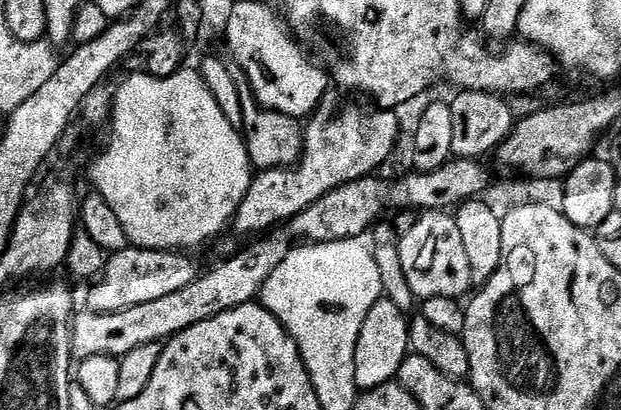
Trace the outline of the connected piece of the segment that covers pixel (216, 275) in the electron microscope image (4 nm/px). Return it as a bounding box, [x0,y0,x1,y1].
[71,178,388,361]

